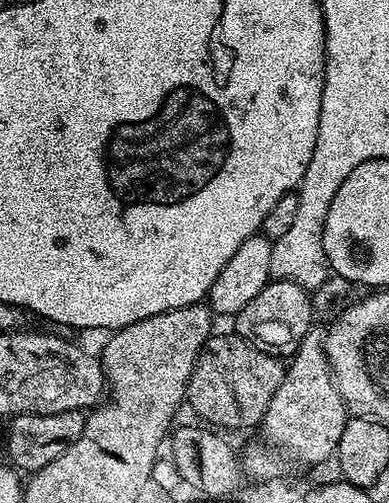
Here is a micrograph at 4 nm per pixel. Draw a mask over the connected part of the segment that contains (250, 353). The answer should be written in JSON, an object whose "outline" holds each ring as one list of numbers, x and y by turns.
{"outline":[[213,334,196,359,186,400,189,405,192,403,193,410,204,419,201,421,209,425,221,429,252,428,255,424,257,427,270,406,270,398,278,394,278,386,282,386,285,371,286,364,281,357,271,356,250,346,250,342,241,336]]}

